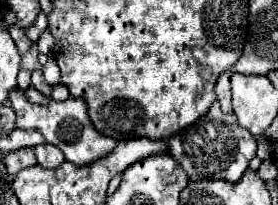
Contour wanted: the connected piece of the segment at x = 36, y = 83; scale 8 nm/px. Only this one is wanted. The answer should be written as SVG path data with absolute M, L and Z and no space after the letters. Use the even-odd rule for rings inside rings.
M32 71L32 87L38 89L40 93L44 93L44 95L50 95L50 93L52 93L52 85L48 85L48 83L44 81L42 71Z

